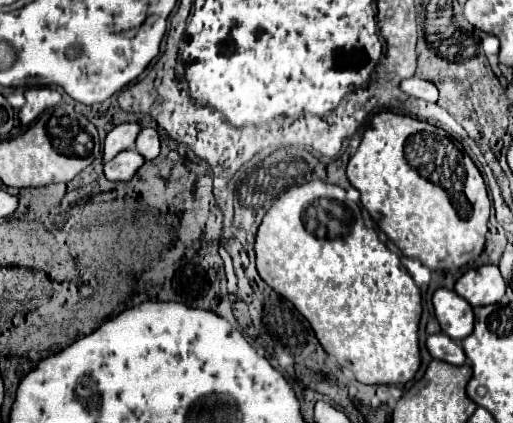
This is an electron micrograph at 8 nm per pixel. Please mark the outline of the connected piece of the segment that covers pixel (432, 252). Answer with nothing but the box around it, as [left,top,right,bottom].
[347,111,491,271]

